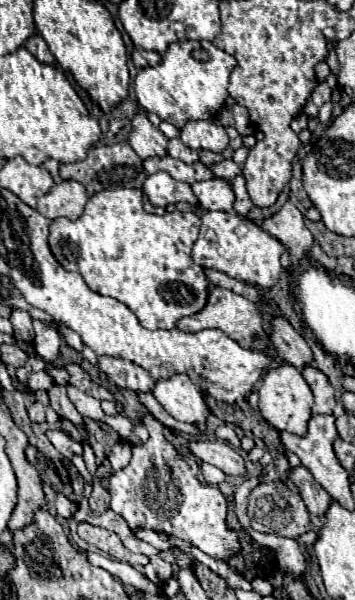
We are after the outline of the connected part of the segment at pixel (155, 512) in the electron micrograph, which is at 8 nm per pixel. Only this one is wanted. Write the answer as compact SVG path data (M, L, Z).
M144 414L142 424L150 430L150 440L142 448L132 450L128 468L114 472L108 480L112 510L124 516L132 530L144 526L182 540L190 540L196 548L212 558L228 558L236 554L240 550L240 542L236 532L226 528L228 502L222 492L198 482L196 466L190 462L190 458L180 456L176 448L166 442L162 424L152 414Z

